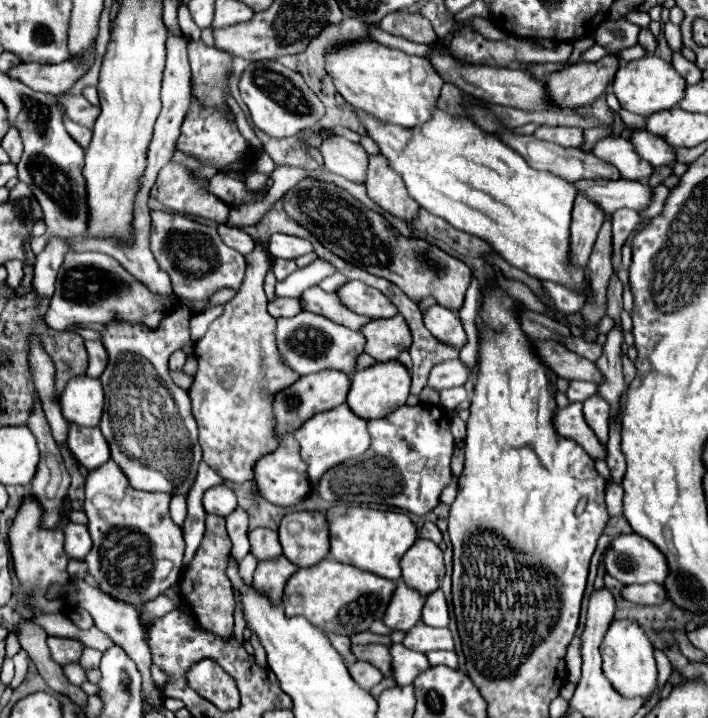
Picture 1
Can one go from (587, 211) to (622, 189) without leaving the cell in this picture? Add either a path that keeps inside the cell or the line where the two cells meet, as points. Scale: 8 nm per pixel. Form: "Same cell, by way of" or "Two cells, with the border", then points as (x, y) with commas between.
Two cells, with the border (577, 194), (582, 193), (582, 195), (585, 195), (589, 202), (594, 202), (601, 208), (603, 214), (606, 215)

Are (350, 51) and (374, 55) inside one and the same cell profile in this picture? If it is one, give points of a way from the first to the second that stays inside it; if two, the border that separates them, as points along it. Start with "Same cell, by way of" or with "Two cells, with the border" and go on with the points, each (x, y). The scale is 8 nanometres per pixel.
Same cell, by way of (362, 51)

